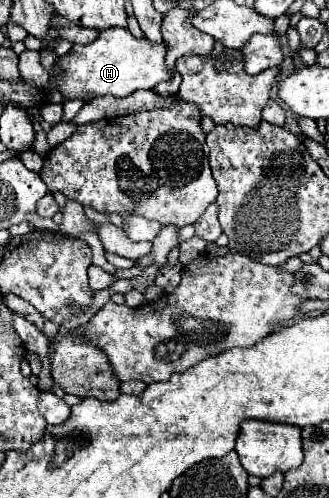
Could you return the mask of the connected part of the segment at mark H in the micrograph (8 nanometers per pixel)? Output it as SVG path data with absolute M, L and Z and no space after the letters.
M106 29L90 45L74 45L70 53L62 57L60 75L56 77L58 89L64 99L90 101L94 97L114 95L126 97L138 89L152 89L156 83L166 81L172 73L166 67L166 43L150 43L148 39L136 39L128 29Z

